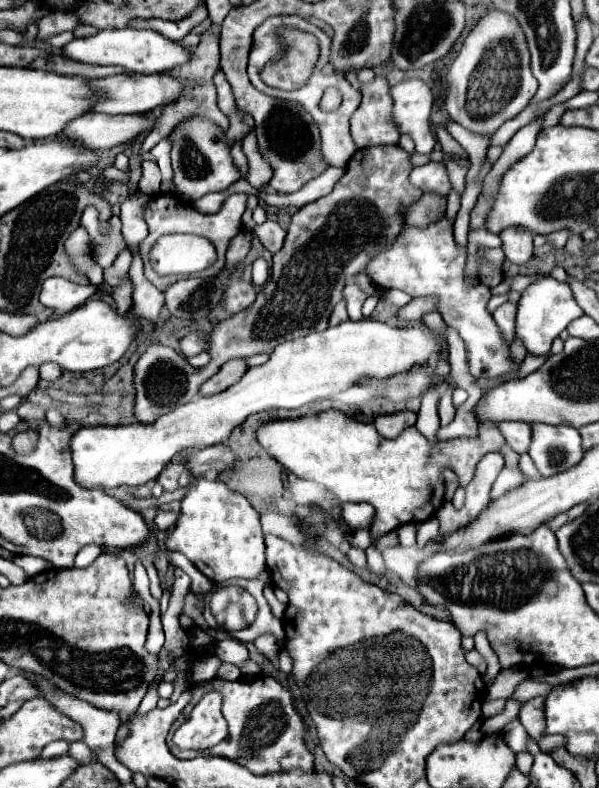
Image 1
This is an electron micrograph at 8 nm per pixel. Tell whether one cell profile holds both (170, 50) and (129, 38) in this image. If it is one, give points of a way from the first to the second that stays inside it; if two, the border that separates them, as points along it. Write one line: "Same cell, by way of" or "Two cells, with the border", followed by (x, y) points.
Same cell, by way of (152, 38)

